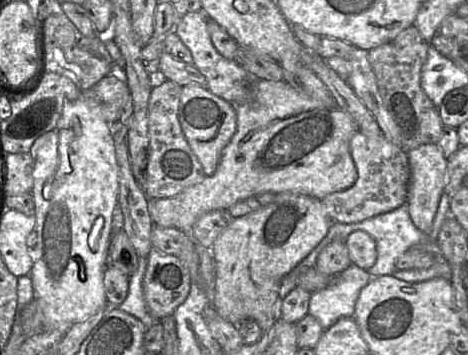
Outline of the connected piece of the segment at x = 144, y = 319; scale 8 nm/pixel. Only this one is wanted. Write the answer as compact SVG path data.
M138 257L138 267L134 274L129 279L129 289L127 297L122 304L118 306L122 311L139 319L148 329L153 326L156 321L149 313L144 293L143 293L143 279L148 264L148 257Z

